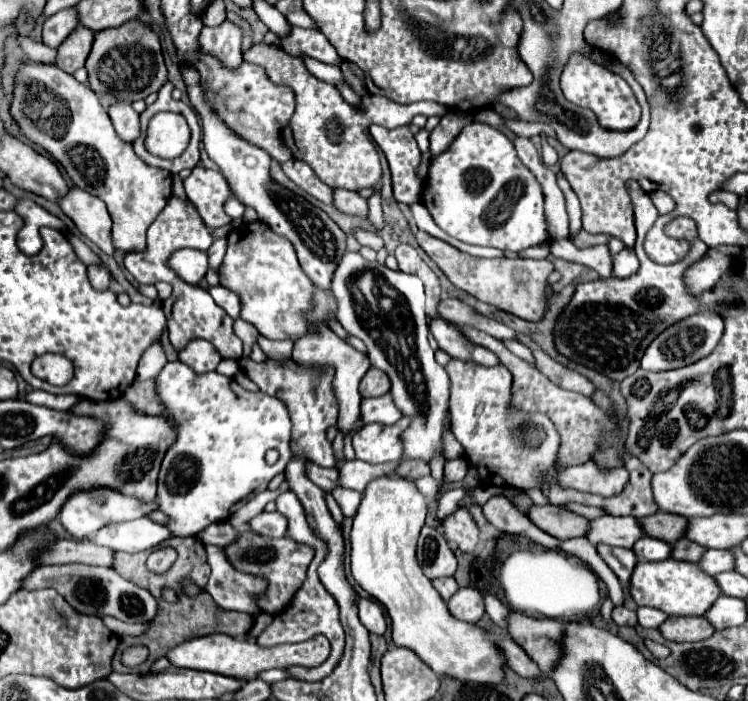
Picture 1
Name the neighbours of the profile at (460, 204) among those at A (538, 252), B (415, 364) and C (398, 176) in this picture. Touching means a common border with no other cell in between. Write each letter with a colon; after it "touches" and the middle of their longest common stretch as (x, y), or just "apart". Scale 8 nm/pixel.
A: touches (533, 246)
B: apart
C: touches (421, 189)

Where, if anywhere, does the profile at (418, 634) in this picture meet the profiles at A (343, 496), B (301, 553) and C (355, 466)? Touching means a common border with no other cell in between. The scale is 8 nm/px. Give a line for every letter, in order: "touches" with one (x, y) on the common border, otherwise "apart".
A: touches (359, 504)
B: apart
C: touches (375, 478)

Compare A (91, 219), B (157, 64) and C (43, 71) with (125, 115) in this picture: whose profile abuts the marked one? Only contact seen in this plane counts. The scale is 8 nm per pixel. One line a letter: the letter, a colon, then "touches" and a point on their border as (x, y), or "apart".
A: apart
B: touches (124, 102)
C: touches (115, 129)

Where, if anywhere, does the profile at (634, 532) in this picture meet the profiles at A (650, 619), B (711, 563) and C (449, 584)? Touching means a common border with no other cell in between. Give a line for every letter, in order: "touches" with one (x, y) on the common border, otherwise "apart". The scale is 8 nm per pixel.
A: apart
B: apart
C: apart

